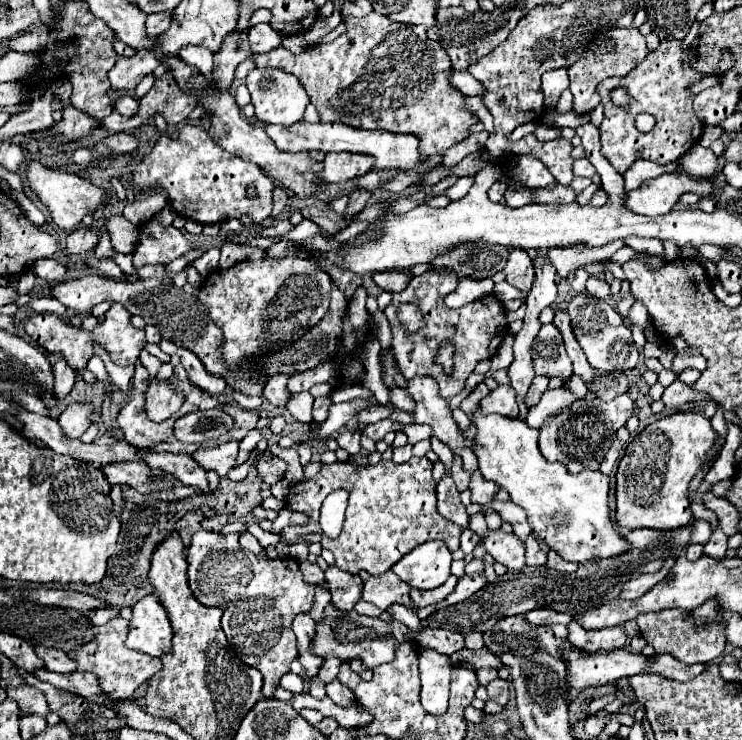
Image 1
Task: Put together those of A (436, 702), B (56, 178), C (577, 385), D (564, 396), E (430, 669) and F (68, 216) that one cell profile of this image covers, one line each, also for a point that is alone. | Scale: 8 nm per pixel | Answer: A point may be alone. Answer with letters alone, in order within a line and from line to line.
A E
B F
C
D

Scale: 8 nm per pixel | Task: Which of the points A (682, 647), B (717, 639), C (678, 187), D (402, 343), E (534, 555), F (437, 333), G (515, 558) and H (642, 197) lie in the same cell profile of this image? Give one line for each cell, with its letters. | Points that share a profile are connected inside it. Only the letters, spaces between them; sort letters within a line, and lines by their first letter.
A B
C H
D F
E
G

